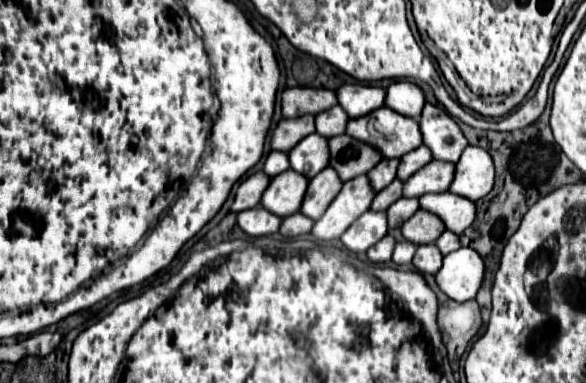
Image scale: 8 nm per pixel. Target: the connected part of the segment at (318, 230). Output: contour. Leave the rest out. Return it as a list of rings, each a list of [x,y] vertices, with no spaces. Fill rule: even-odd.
[[[366,175],[346,181],[334,201],[328,205],[326,213],[314,221],[310,233],[324,241],[338,239],[364,211],[368,211],[374,195],[376,193]]]

